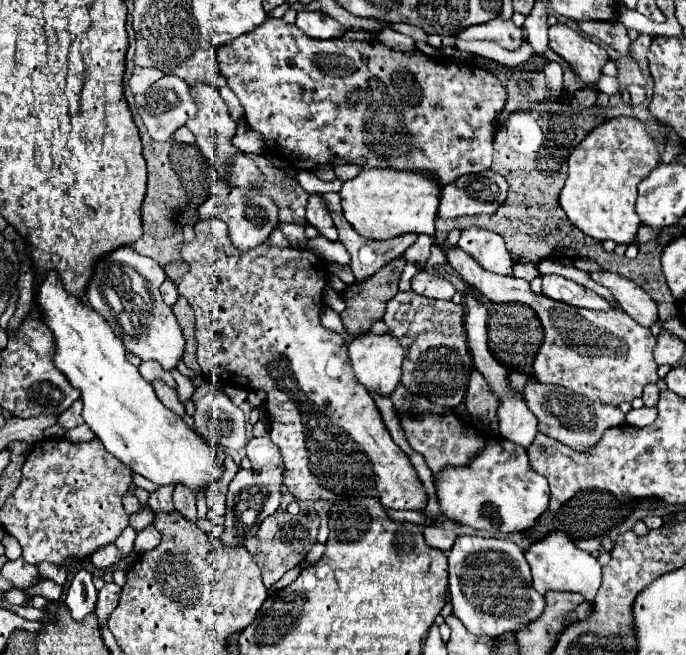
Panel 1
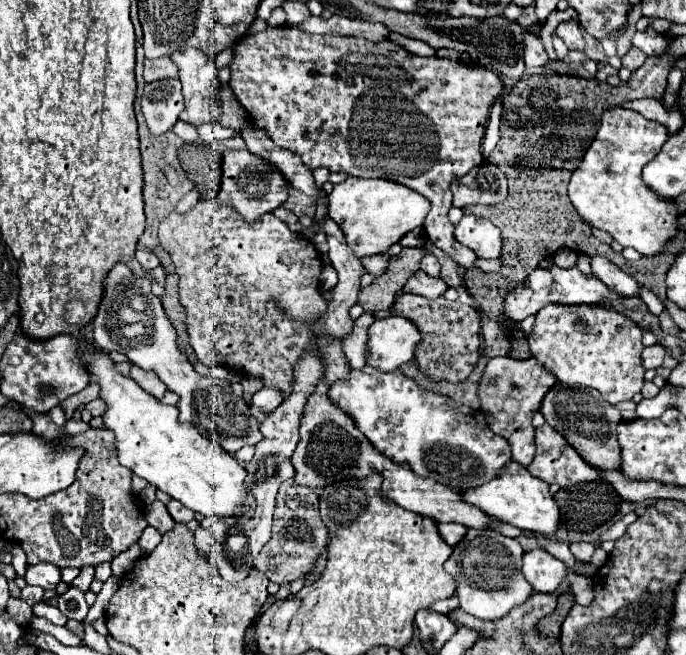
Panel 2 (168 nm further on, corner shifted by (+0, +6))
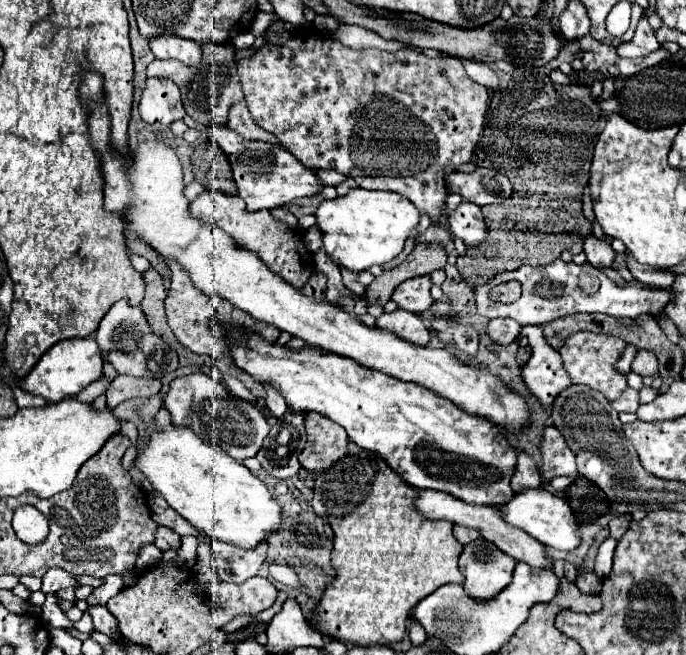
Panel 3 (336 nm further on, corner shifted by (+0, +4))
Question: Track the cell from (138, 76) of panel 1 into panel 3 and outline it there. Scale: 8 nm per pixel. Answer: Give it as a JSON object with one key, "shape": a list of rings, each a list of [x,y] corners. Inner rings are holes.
{"shape":[[[230,42],[226,44],[206,44],[202,46],[204,50],[204,64],[198,68],[184,66],[178,60],[154,60],[148,66],[148,78],[170,78],[172,82],[178,84],[182,92],[182,102],[184,110],[188,116],[192,116],[196,122],[204,126],[222,126],[226,128],[228,122],[228,112],[230,104],[236,104],[238,100],[244,100],[240,80],[236,74],[236,64],[234,64],[234,46]]]}

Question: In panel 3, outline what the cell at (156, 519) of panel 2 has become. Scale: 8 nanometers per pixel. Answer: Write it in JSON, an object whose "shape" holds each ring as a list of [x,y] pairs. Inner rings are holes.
{"shape":[[[156,528],[156,540],[154,544],[164,552],[168,548],[178,548],[180,546],[180,536],[176,532],[170,532],[170,528]]]}

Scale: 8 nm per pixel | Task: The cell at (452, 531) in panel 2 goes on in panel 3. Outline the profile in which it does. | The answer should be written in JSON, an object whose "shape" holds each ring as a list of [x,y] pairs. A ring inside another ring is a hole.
{"shape":[[[454,526],[454,538],[460,542],[460,544],[468,544],[476,538],[480,538],[480,534],[474,530],[474,528],[464,528],[464,526]]]}

